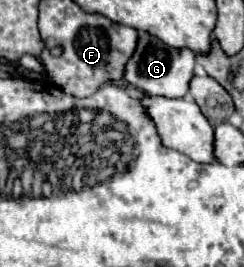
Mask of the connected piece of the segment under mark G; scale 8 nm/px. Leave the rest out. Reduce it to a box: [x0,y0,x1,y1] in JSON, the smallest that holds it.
[124,31,194,97]

